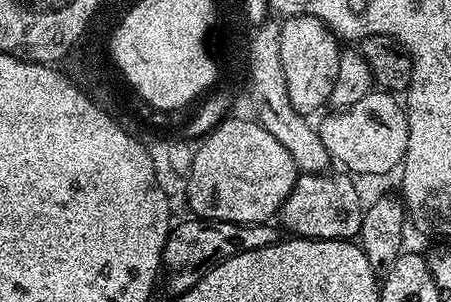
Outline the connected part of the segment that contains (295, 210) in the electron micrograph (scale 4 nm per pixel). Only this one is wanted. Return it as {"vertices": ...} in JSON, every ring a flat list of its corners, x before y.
{"vertices":[[347,173,331,174,300,174,289,197,285,197,282,207,277,212,277,219,280,219,278,222,288,236,351,241,360,234,365,203,359,200,359,191,354,183,356,180]]}

